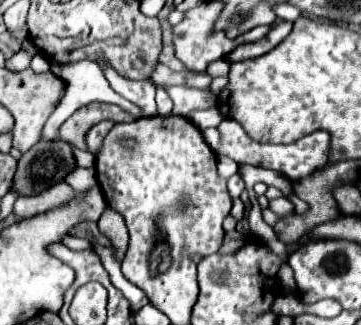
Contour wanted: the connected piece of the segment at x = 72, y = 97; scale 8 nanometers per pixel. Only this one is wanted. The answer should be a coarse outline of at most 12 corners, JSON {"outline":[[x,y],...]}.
{"outline":[[94,62],[52,68],[66,80],[60,106],[44,124],[42,140],[90,102],[120,106],[134,118],[138,106],[116,94]]}

